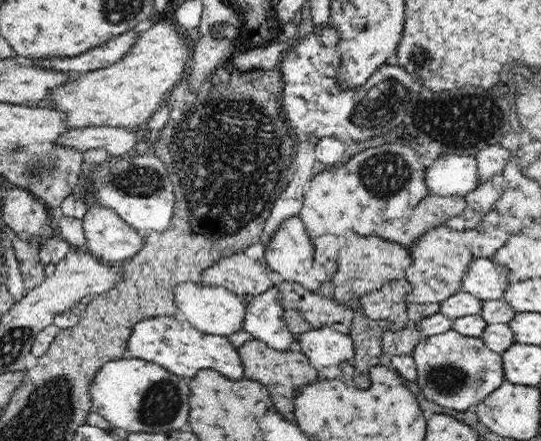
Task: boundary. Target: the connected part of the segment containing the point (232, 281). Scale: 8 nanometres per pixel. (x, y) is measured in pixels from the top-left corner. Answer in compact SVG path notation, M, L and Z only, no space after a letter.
M243 252L235 253L231 257L225 257L225 259L217 261L209 269L205 269L201 273L201 277L202 282L209 285L225 287L240 297L261 297L262 294L271 288L275 288L273 281L267 277L267 267L261 261L253 260Z

